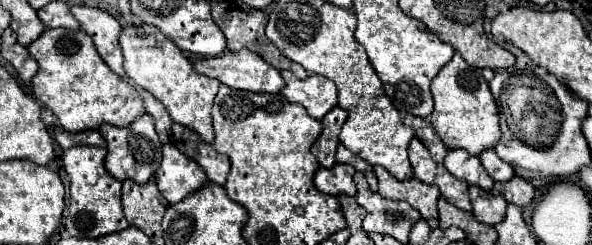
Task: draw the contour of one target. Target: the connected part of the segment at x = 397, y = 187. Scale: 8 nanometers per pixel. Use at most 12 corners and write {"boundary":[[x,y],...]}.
{"boundary":[[375,167],[379,195],[407,201],[431,225],[439,225],[439,189],[419,179],[397,181]]}

